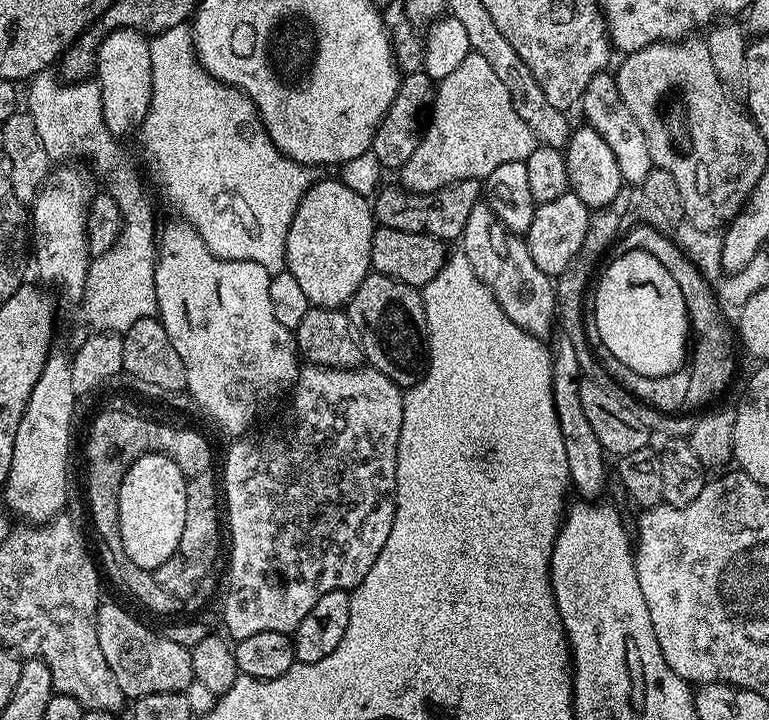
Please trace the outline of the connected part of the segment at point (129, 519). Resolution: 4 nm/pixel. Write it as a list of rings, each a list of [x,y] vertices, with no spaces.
[[[150,454],[138,458],[138,462],[130,466],[126,478],[122,478],[118,498],[122,546],[130,562],[154,570],[178,549],[185,525],[187,484],[182,470],[174,466],[169,456]]]

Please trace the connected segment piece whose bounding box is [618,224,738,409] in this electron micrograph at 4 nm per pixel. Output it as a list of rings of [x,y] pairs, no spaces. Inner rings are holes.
[[[638,224],[627,229],[621,235],[618,244],[624,250],[642,250],[654,254],[654,258],[658,258],[658,262],[662,262],[662,266],[670,270],[674,282],[678,282],[678,290],[682,290],[682,298],[686,302],[688,326],[694,333],[694,339],[690,344],[690,367],[686,372],[690,378],[687,407],[703,409],[711,405],[716,402],[711,400],[718,399],[731,386],[732,379],[736,376],[736,348],[738,352],[737,333],[724,317],[725,309],[716,294],[713,281],[704,277],[699,266],[692,262],[671,235],[654,230],[650,224]]]

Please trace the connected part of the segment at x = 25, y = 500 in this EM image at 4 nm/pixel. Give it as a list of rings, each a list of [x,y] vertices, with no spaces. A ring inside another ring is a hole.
[[[49,355],[46,366],[42,366],[42,374],[38,374],[38,382],[34,382],[34,390],[30,390],[30,402],[26,402],[22,422],[18,422],[18,434],[14,434],[14,458],[10,462],[10,474],[2,485],[2,498],[13,517],[21,516],[24,519],[21,521],[32,526],[45,524],[61,515],[68,500],[68,447],[72,444],[72,415],[78,403],[74,385],[70,383],[71,365],[67,355]]]

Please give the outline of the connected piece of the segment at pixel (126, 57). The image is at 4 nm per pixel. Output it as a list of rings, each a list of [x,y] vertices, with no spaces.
[[[115,28],[109,32],[96,51],[95,83],[100,85],[100,105],[104,121],[113,137],[135,133],[150,110],[152,71],[150,70],[149,37],[129,28]]]

